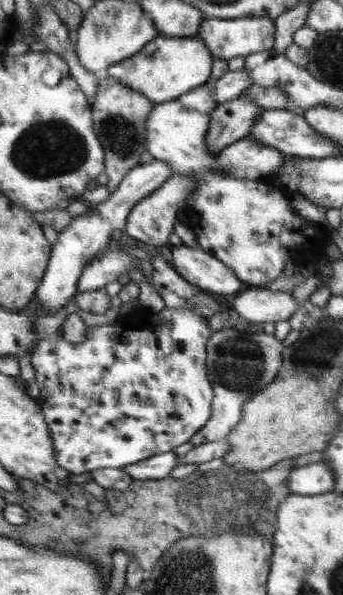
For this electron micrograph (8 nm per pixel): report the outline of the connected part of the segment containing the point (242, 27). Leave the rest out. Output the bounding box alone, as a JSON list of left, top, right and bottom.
[197,17,275,60]

